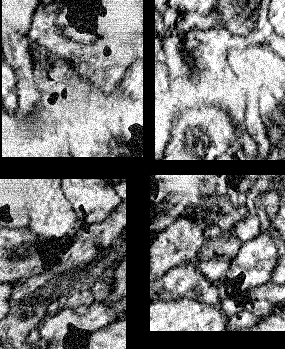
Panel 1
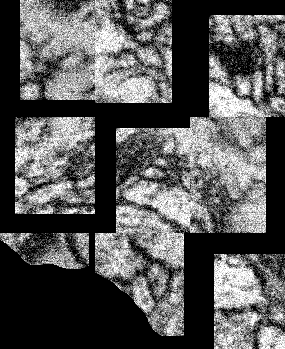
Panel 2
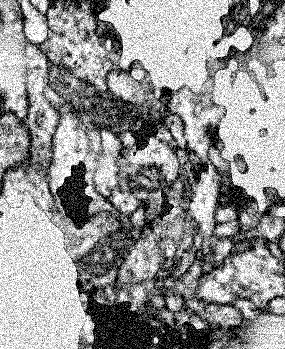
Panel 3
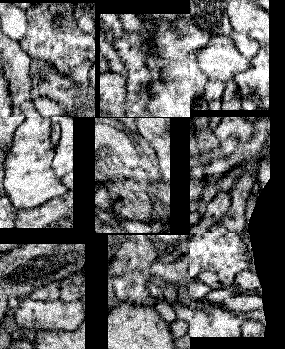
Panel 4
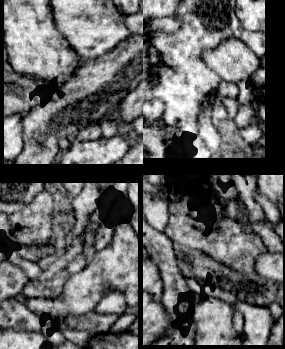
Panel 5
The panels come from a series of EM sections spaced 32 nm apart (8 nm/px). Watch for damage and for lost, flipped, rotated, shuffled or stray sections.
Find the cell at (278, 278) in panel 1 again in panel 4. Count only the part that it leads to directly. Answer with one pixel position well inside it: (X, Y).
(209, 278)

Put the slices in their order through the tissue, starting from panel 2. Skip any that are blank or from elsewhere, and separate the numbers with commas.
2, 3, 4, 5, 1

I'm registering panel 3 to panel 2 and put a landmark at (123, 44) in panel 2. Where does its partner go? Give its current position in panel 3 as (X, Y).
(196, 135)

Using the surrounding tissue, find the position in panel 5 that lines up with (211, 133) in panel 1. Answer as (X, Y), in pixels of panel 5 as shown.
(152, 144)

